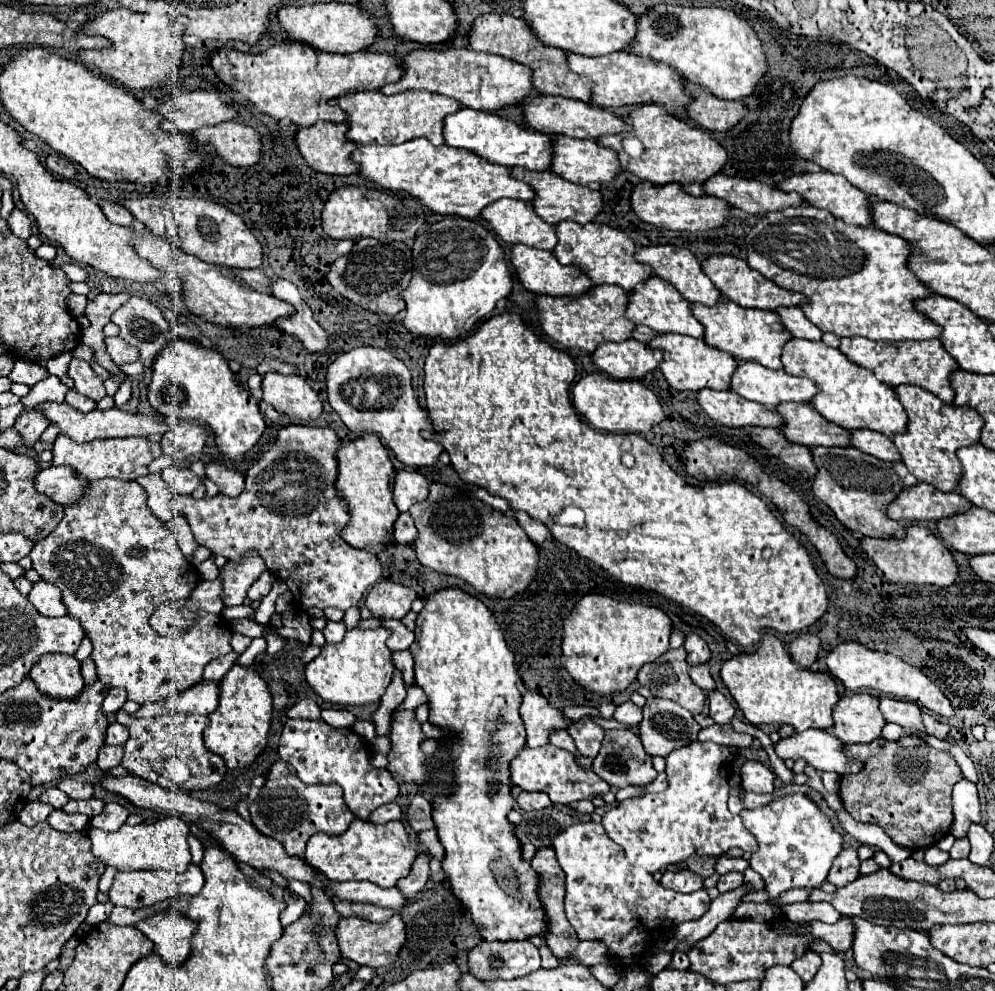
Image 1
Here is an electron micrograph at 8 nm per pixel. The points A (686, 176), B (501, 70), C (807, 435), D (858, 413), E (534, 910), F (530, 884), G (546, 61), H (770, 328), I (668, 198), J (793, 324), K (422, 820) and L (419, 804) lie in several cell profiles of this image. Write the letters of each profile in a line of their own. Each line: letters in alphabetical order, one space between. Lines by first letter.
A
B
C
D
E F
G
H
I
J
K L

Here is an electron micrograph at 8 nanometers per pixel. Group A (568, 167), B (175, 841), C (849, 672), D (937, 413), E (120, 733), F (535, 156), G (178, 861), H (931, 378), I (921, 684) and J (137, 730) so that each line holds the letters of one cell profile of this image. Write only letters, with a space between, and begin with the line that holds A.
A
B G
C I
D
E
F
H
J

